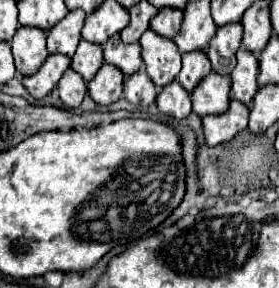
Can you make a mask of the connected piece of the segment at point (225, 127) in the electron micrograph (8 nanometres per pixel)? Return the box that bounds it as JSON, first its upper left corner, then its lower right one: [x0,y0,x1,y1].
[203,99,249,147]

